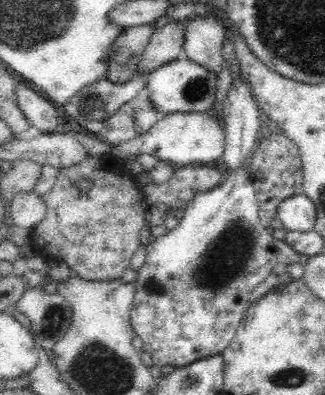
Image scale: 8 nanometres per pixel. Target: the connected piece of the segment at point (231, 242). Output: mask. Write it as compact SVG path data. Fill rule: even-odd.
M226 36L221 45L224 65L231 72L231 89L219 107L225 137L222 159L227 177L219 185L195 195L187 204L184 216L175 228L151 239L145 248L145 263L134 283L136 291L129 313L132 333L141 338L145 351L153 359L153 366L167 370L187 367L199 359L223 353L234 341L237 328L241 327L253 289L274 273L273 268L278 263L287 266L293 263L305 265L309 259L308 255L299 254L284 241L275 239L269 225L261 220L258 197L250 179L248 159L261 138L261 113L246 78L240 73L231 38Z

